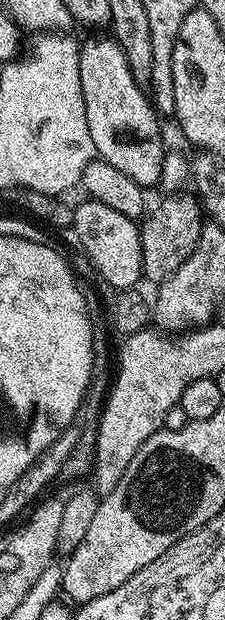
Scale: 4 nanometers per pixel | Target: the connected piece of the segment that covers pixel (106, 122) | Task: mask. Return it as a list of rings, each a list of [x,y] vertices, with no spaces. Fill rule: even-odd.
[[[105,35],[105,37],[96,37],[93,41],[87,42],[85,40],[80,46],[80,78],[82,79],[82,99],[86,103],[86,123],[90,127],[90,139],[94,139],[94,147],[96,148],[99,160],[110,163],[110,167],[114,167],[122,175],[130,175],[130,179],[134,179],[134,183],[138,183],[142,187],[149,187],[148,185],[153,185],[153,187],[159,186],[160,171],[166,152],[165,146],[160,146],[164,141],[163,135],[160,134],[160,124],[162,124],[162,121],[156,110],[152,108],[149,94],[137,83],[134,75],[130,75],[130,67],[126,63],[126,55],[122,51],[120,44],[108,35]]]

